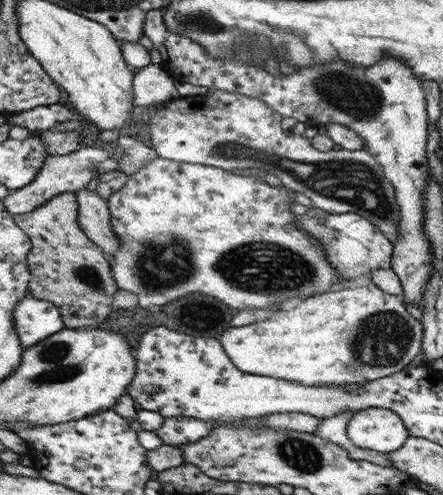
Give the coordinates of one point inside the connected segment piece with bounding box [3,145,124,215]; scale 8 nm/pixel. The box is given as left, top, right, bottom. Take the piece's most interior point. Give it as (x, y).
(60, 174)

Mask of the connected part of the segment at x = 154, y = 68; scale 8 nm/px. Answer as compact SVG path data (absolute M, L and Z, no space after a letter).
M150 63L135 74L135 97L132 101L136 106L148 107L159 102L174 100L179 97L176 83L169 72L162 68L161 63Z

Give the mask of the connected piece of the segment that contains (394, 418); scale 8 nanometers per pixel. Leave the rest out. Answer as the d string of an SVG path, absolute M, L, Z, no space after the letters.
M384 407L360 409L347 424L351 441L360 448L384 454L402 448L411 436L403 419Z

